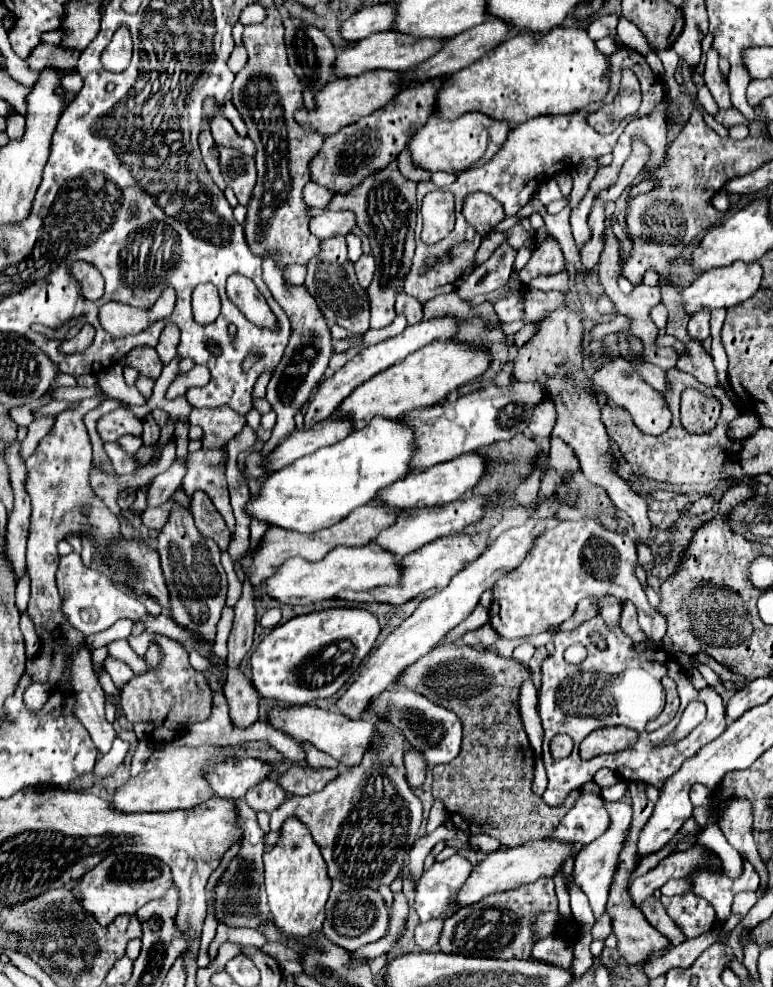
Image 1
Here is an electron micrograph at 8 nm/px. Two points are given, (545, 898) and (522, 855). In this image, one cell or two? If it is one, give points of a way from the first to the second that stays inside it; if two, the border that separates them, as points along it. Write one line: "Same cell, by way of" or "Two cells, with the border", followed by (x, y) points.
Two cells, with the border (460, 907), (476, 904), (489, 894), (519, 888), (519, 886), (533, 883), (542, 877), (553, 878)

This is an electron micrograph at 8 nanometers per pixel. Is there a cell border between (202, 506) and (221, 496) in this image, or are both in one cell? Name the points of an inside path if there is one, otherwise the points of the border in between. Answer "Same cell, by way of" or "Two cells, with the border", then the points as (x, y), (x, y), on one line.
Two cells, with the border (190, 501), (193, 499), (195, 492), (206, 492), (215, 503), (216, 509), (220, 511), (221, 516), (225, 519), (227, 528), (232, 535)

